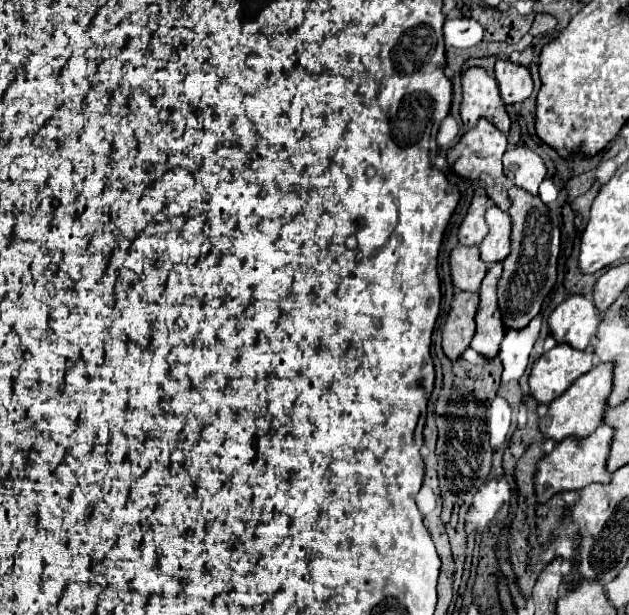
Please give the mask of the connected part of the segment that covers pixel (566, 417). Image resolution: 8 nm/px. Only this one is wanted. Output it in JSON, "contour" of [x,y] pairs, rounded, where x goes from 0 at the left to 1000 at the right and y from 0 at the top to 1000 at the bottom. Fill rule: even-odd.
{"contour":[[[975,590],[946,593],[936,607],[924,610],[892,646],[876,652],[873,672],[857,685],[860,704],[873,714],[892,717],[898,711],[930,711],[940,707],[962,678],[962,649],[968,649],[968,636],[975,633]]]}

